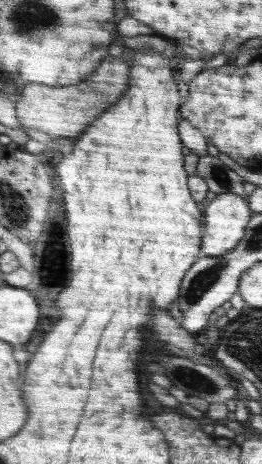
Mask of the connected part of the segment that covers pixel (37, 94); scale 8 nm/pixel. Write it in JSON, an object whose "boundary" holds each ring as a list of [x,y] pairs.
{"boundary":[[[107,56],[103,60],[103,68],[95,72],[95,76],[87,78],[77,86],[43,86],[43,84],[26,84],[19,90],[20,96],[16,102],[16,115],[25,128],[41,130],[59,138],[61,136],[79,136],[87,126],[97,120],[109,106],[113,106],[127,90],[129,82],[129,64],[119,58]]]}

